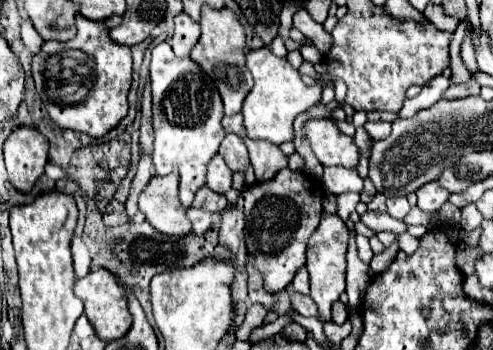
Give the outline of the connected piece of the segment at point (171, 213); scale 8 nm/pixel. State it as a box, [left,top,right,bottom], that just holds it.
[139,172,191,236]

